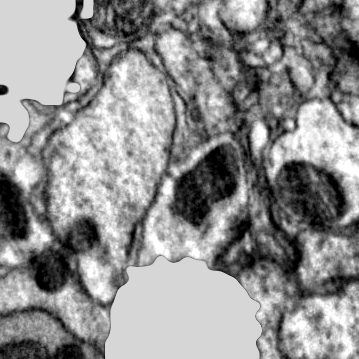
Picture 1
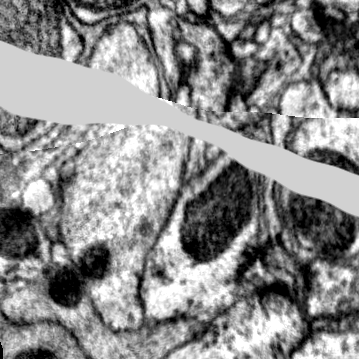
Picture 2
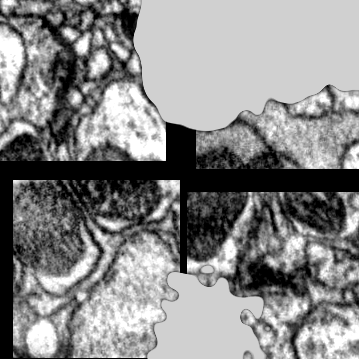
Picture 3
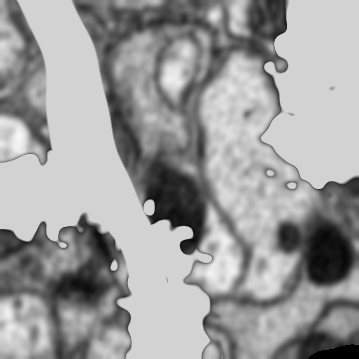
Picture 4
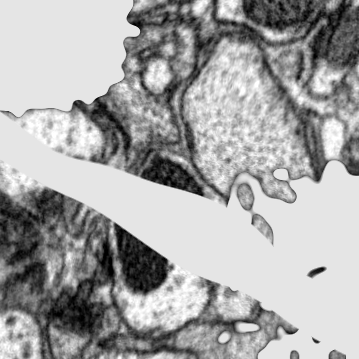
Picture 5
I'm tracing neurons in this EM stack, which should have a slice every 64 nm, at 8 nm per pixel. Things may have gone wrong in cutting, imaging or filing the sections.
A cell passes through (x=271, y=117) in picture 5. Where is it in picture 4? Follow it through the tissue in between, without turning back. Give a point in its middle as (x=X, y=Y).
(x=252, y=161)

